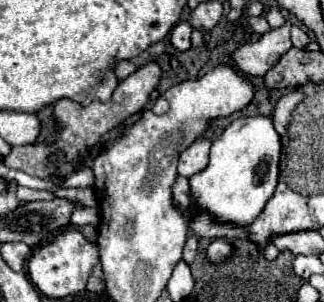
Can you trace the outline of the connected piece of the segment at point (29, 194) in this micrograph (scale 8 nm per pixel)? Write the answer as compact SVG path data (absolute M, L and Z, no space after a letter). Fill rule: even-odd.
M20 187L18 189L18 199L22 203L26 201L46 201L46 199L52 199L54 195L50 191L34 191L34 189L28 189L28 187Z

